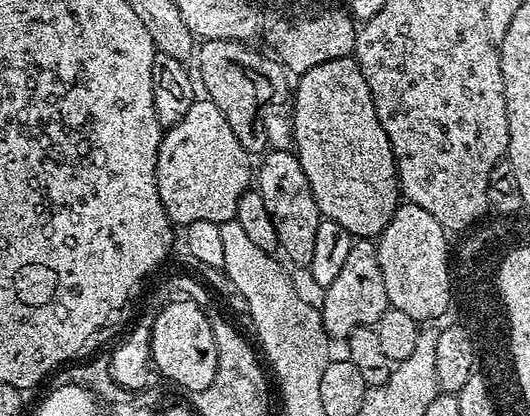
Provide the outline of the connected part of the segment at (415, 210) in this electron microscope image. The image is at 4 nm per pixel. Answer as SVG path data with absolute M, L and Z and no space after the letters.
M399 202L386 228L377 236L378 264L390 306L419 321L434 319L450 307L452 255L446 252L448 233L420 205Z

